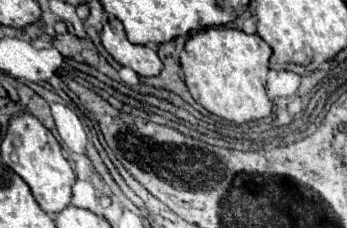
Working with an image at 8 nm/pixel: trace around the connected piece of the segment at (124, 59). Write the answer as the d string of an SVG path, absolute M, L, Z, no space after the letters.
M112 18L104 26L100 38L102 38L102 46L108 50L108 54L122 66L132 68L138 76L158 76L160 74L162 62L158 58L156 50L150 46L140 46L140 44L128 42L120 20Z

